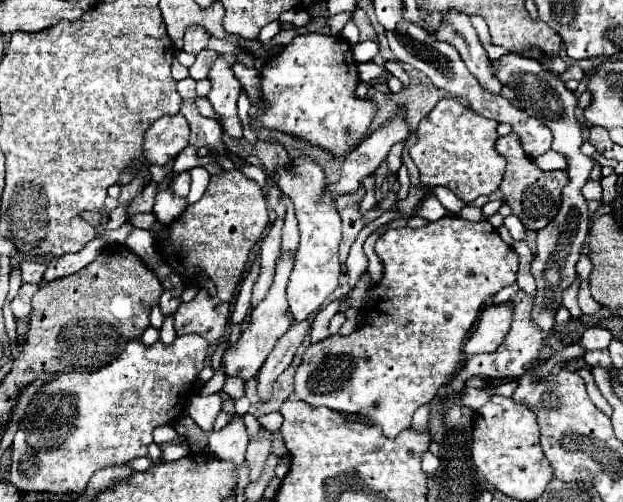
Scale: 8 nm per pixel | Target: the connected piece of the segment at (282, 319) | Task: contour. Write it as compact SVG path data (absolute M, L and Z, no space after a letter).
M285 252L277 260L275 282L271 284L269 294L251 310L249 324L243 328L239 340L233 346L227 346L223 356L221 356L221 364L223 364L225 376L237 376L243 382L249 382L251 378L255 378L257 372L261 370L263 362L271 354L275 342L293 326L291 318L287 316L287 310L289 310L289 304L287 304L287 282L289 282L289 274L293 270L293 264L295 264L295 252Z

